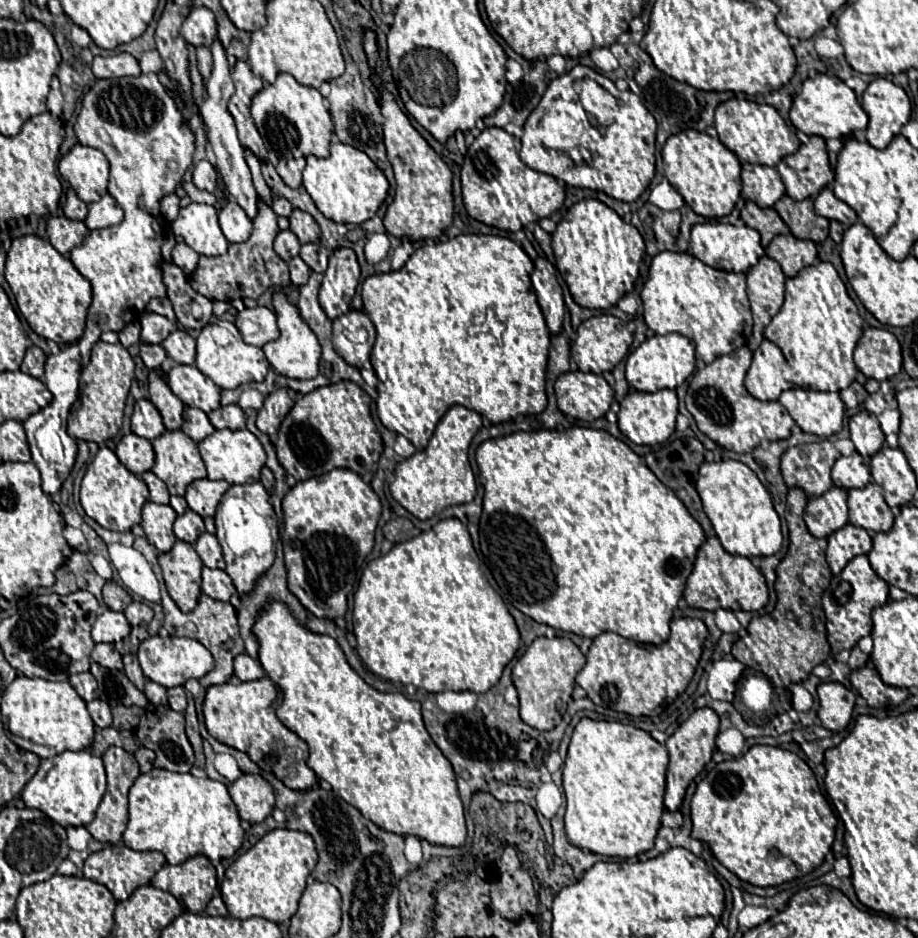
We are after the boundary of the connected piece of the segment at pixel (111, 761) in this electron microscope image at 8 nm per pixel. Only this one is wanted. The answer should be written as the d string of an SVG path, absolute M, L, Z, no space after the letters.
M109 747L103 755L103 763L105 763L105 771L107 771L107 791L105 791L105 795L97 807L95 819L87 825L87 829L97 841L113 845L113 843L121 841L123 831L127 827L127 819L129 819L127 817L127 791L135 783L135 779L139 777L141 771L139 771L135 757L121 747Z

